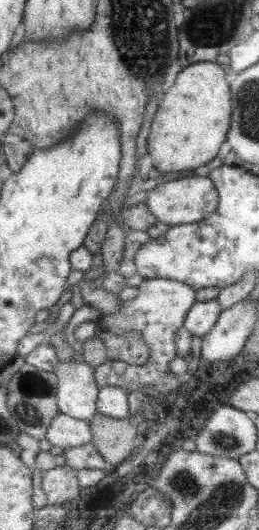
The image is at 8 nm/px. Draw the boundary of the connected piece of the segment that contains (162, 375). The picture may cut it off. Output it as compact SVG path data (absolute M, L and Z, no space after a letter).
M163 278L145 280L136 289L138 289L136 298L122 301L118 314L101 316L99 322L104 331L114 335L136 332L148 349L148 360L142 365L130 365L118 360L106 360L94 368L93 377L98 386L119 385L124 391L129 392L139 391L139 388L143 385L150 385L150 387L155 387L155 393L165 395L180 387L178 380L172 377L173 373L168 370L168 362L174 357L178 357L176 356L176 350L174 350L174 334L183 325L188 309L196 301L195 290L184 283Z

